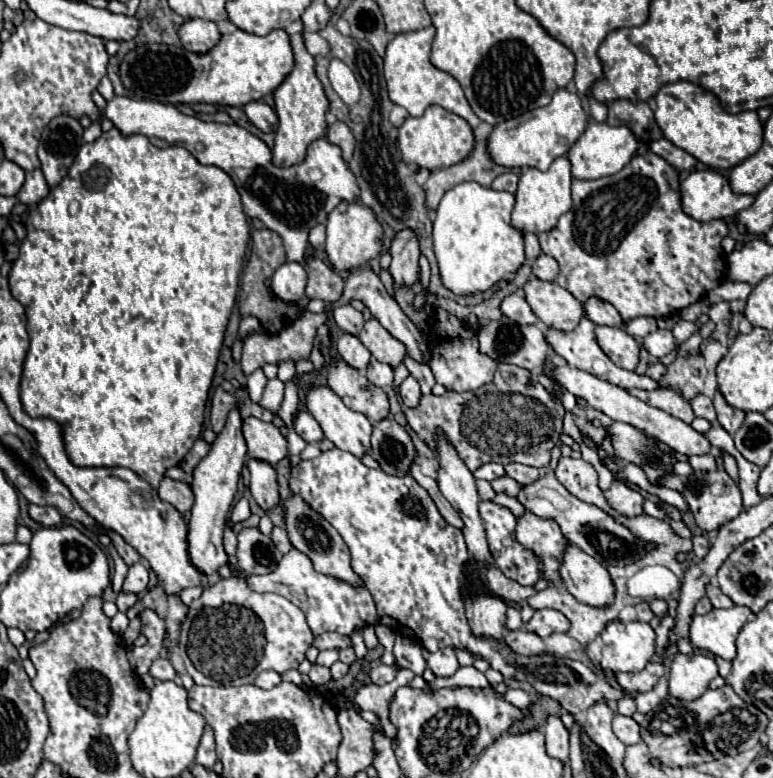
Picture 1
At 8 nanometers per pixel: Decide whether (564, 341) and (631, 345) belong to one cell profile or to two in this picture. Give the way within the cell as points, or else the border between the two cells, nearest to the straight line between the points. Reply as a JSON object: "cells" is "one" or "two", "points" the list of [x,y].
{"cells":"two","points":[[595,325],[595,335],[602,352],[616,366],[624,368],[624,370],[635,371]]}

